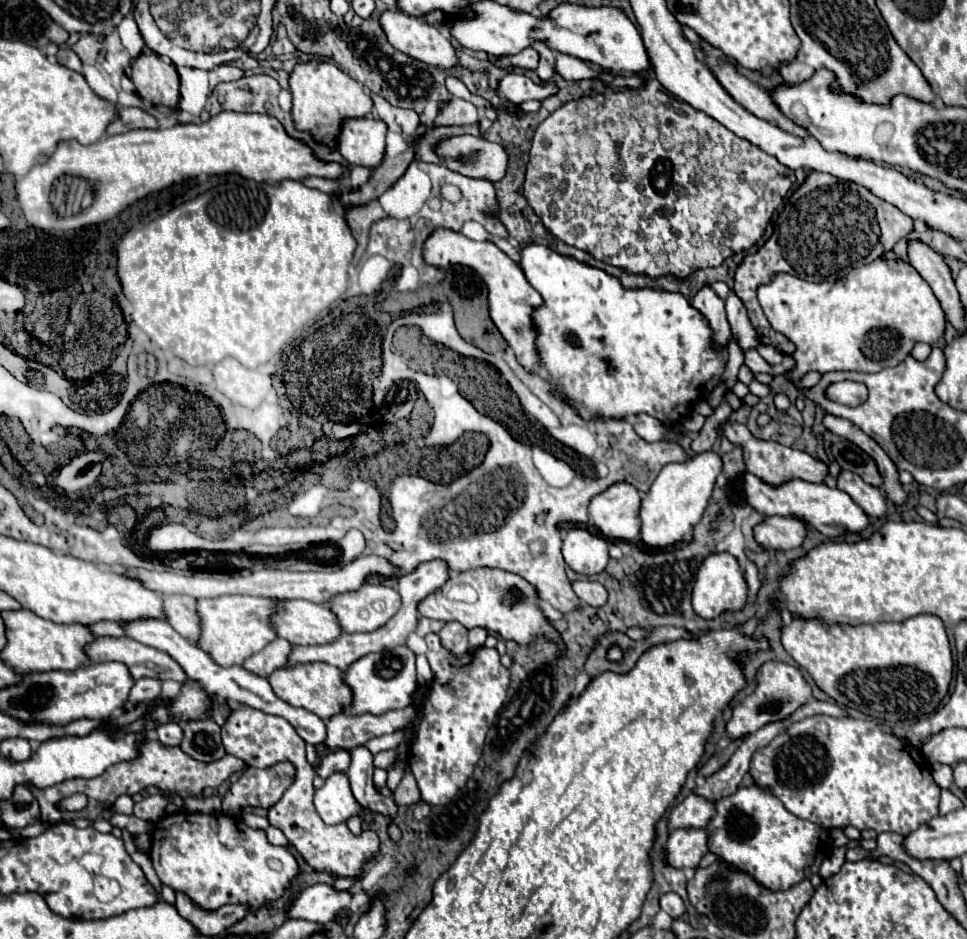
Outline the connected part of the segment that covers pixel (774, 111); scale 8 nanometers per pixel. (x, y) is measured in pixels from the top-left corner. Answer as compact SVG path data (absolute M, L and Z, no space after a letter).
M705 41L701 43L701 47L703 47L705 63L713 71L713 75L741 107L745 107L755 117L765 119L795 137L809 137L809 133L803 127L797 127L793 121L787 121L787 117L783 117L783 113L779 113L777 105L771 101L767 91L763 91L757 83L753 83L747 77L743 77L741 73L737 73L735 67L731 63L727 63L725 55L719 49L713 49Z

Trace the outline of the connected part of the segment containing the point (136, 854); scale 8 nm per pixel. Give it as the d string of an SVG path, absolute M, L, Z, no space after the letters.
M123 831L123 839L125 839L125 843L127 843L127 851L129 851L133 861L145 871L145 875L147 875L147 879L153 883L153 887L155 887L157 891L161 891L161 881L159 881L159 877L157 877L157 873L155 873L155 869L153 869L150 857L137 850L129 831Z

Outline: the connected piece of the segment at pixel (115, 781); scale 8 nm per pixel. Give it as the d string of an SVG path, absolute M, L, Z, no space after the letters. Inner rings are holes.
M145 741L141 745L141 757L135 761L127 761L127 763L117 763L111 765L103 775L95 777L95 779L69 779L63 783L57 783L53 787L47 787L43 791L33 789L31 793L35 793L35 799L41 805L41 819L49 821L51 825L59 823L61 819L77 819L77 817L85 817L85 819L95 819L105 807L111 807L115 803L115 799L119 795L135 795L147 787L157 787L161 791L169 791L173 795L179 795L183 799L187 797L201 797L205 787L217 789L225 779L229 779L229 775L233 775L235 771L243 769L243 761L233 757L233 755L225 755L217 761L211 763L203 763L193 759L191 755L183 753L181 747L167 747L159 741ZM73 793L85 793L87 795L87 807L83 811L61 811L57 805L61 799L73 795Z

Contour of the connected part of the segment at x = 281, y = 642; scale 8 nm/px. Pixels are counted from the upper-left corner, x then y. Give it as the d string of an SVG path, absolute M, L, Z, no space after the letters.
M273 639L265 649L261 649L259 653L255 653L253 657L249 657L243 667L253 671L255 675L261 675L261 677L267 677L267 673L271 673L271 669L277 669L277 667L283 667L289 659L293 651L293 645L287 641L287 639Z

